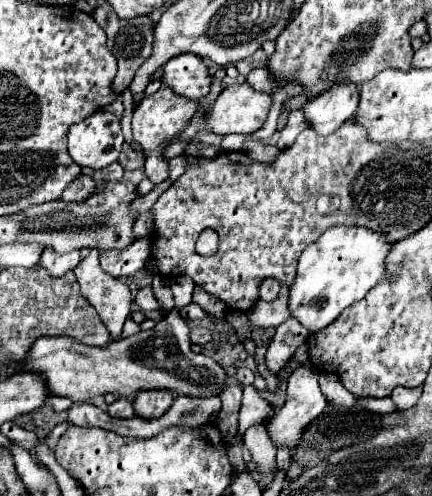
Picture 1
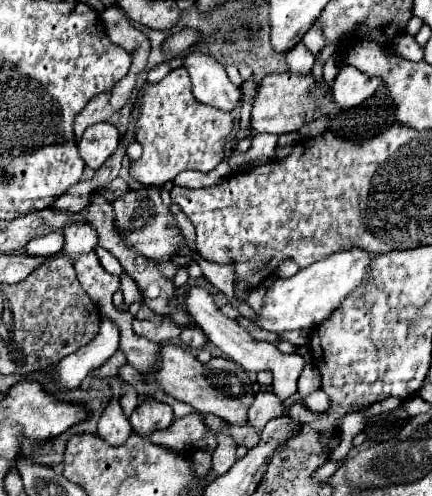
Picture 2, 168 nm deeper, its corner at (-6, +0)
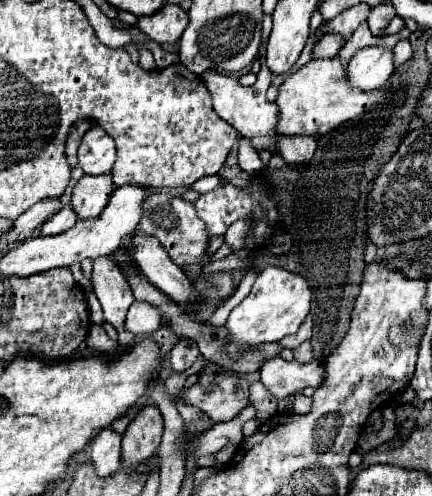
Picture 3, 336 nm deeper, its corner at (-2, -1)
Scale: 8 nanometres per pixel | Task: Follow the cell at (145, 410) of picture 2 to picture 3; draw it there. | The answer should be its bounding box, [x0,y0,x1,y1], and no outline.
[121,404,163,464]

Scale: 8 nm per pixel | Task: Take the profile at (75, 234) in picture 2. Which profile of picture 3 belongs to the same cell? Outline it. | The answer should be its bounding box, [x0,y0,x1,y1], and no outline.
[71,174,113,220]

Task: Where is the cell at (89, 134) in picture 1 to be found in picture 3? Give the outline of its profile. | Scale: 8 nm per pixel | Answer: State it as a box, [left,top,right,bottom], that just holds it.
[79,126,115,174]

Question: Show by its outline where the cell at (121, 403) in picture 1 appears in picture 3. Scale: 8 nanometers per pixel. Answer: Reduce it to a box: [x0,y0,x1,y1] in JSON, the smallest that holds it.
[91,428,121,476]

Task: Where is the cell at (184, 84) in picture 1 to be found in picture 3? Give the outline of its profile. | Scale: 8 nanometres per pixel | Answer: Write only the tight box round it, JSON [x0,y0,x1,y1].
[203,64,277,152]

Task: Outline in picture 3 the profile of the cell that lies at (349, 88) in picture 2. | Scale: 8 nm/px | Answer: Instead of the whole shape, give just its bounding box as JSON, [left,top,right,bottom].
[347,48,393,90]

